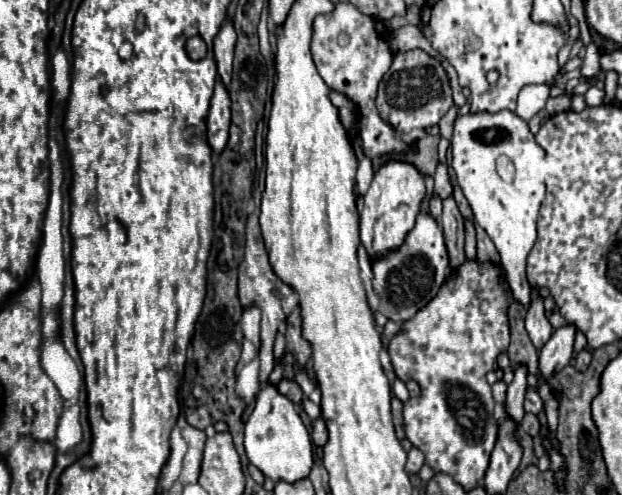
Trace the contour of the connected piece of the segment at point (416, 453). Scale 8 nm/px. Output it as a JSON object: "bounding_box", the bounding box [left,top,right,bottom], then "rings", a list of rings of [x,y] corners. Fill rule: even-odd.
{"bounding_box":[406,448,424,474],"rings":[[[412,448],[408,452],[408,462],[406,462],[406,472],[408,474],[418,474],[418,470],[422,468],[424,464],[424,454],[418,450],[418,448]]]}

